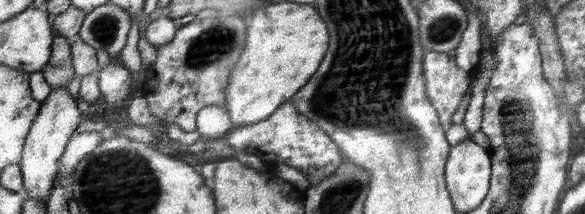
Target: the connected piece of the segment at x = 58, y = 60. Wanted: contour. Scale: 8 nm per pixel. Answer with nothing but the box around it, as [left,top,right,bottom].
[43,35,77,89]

